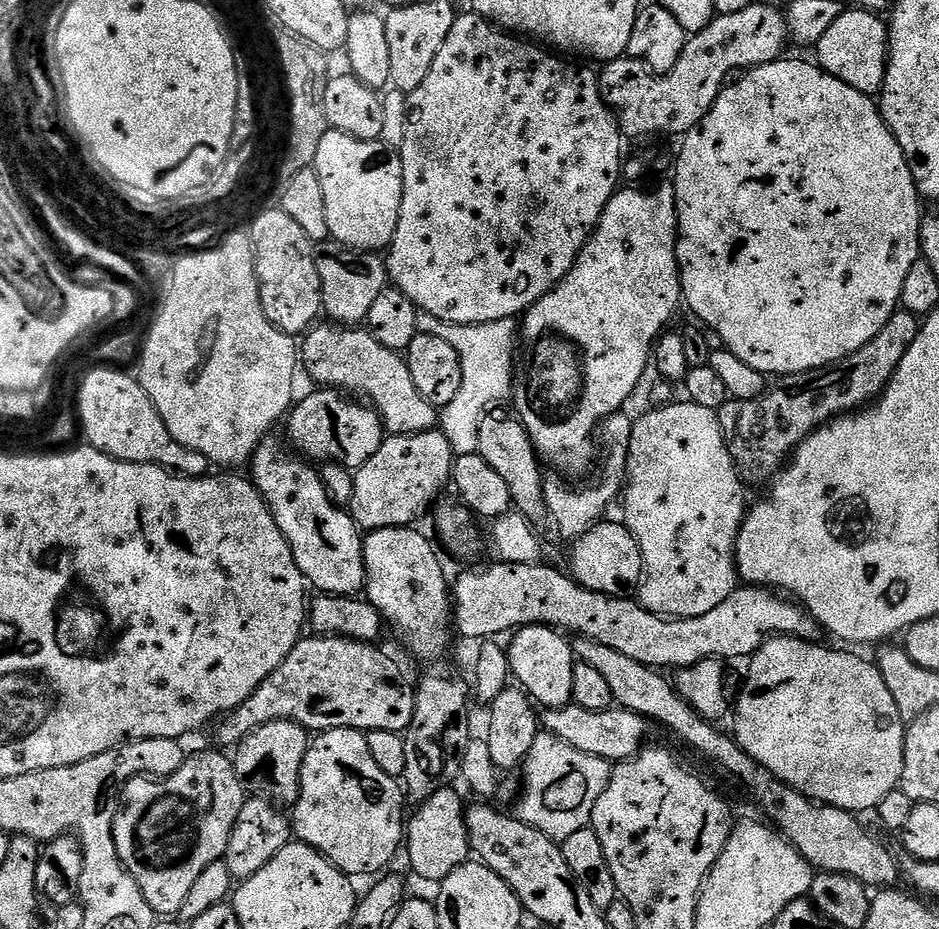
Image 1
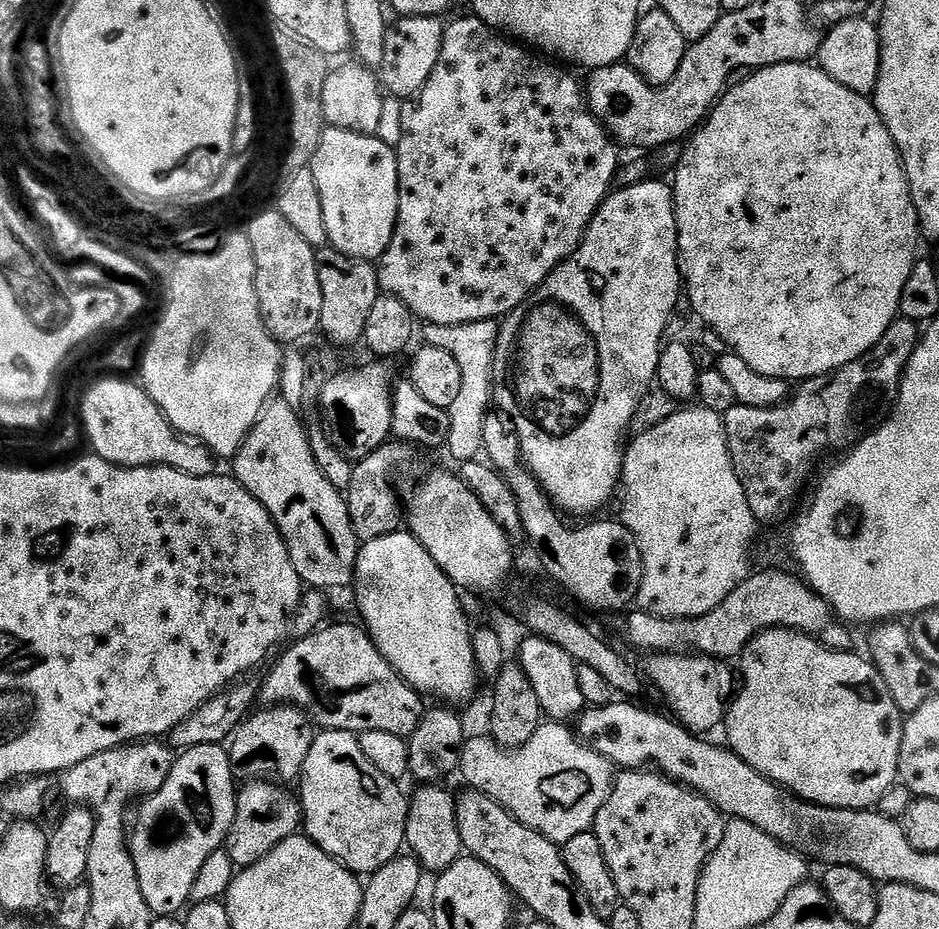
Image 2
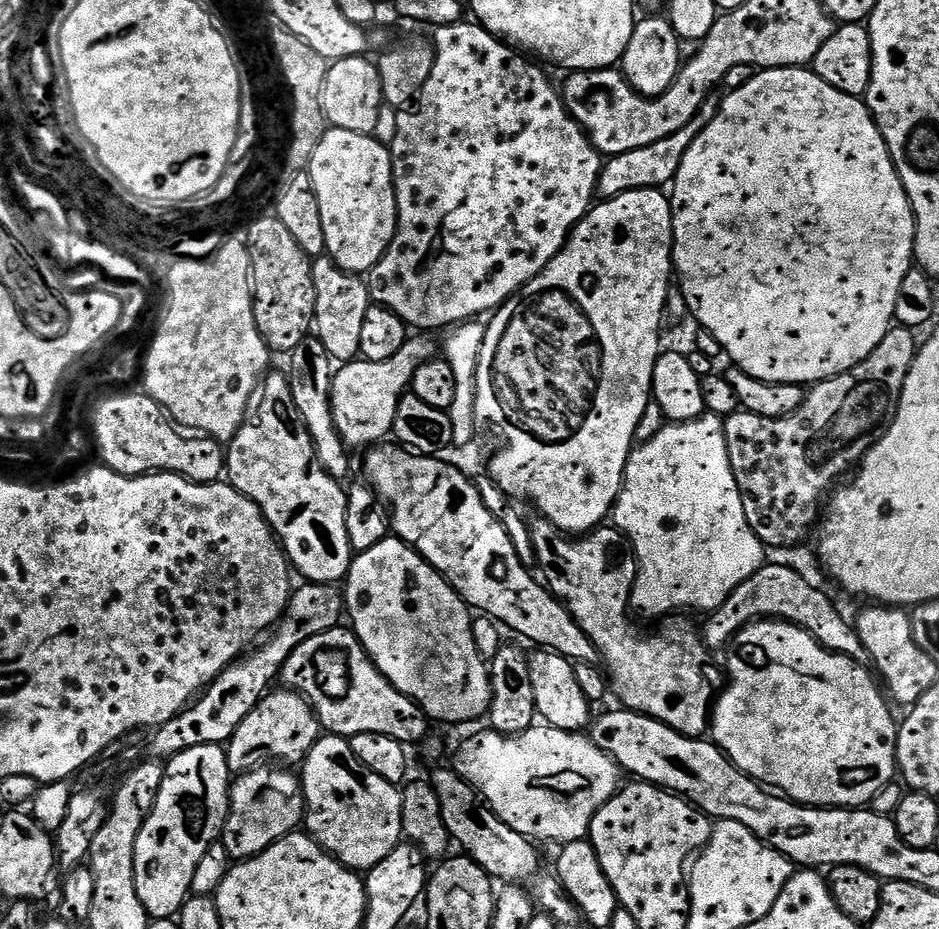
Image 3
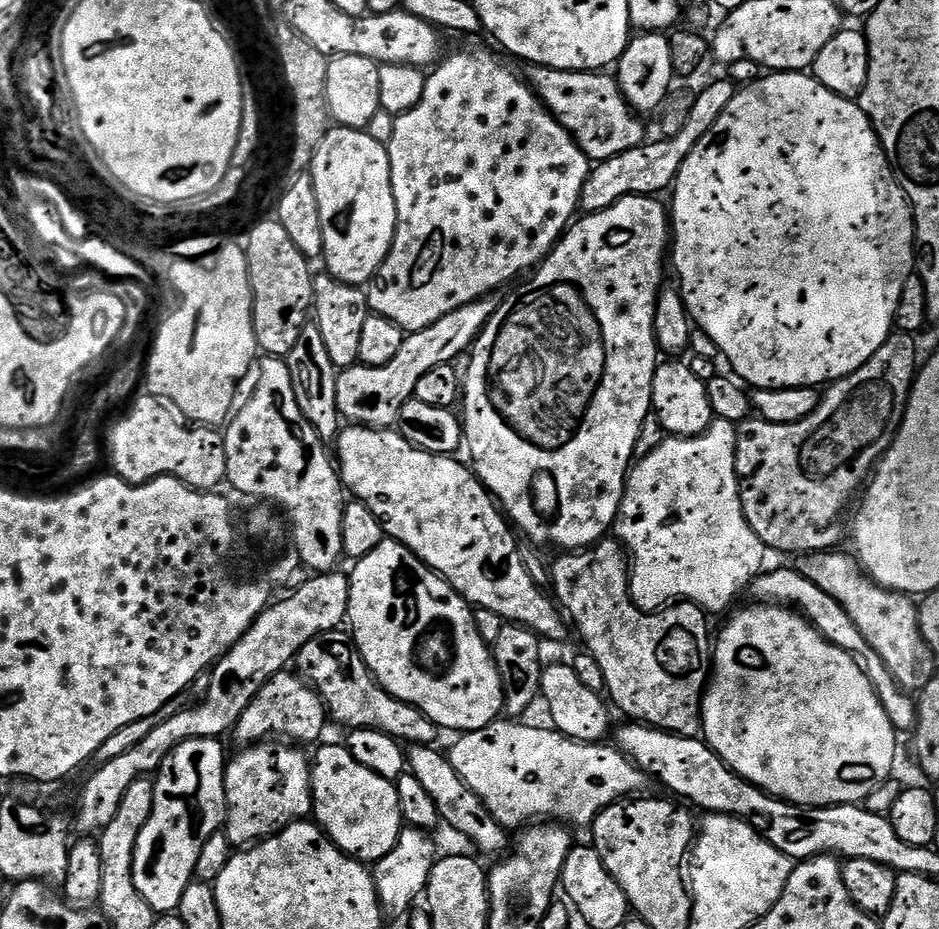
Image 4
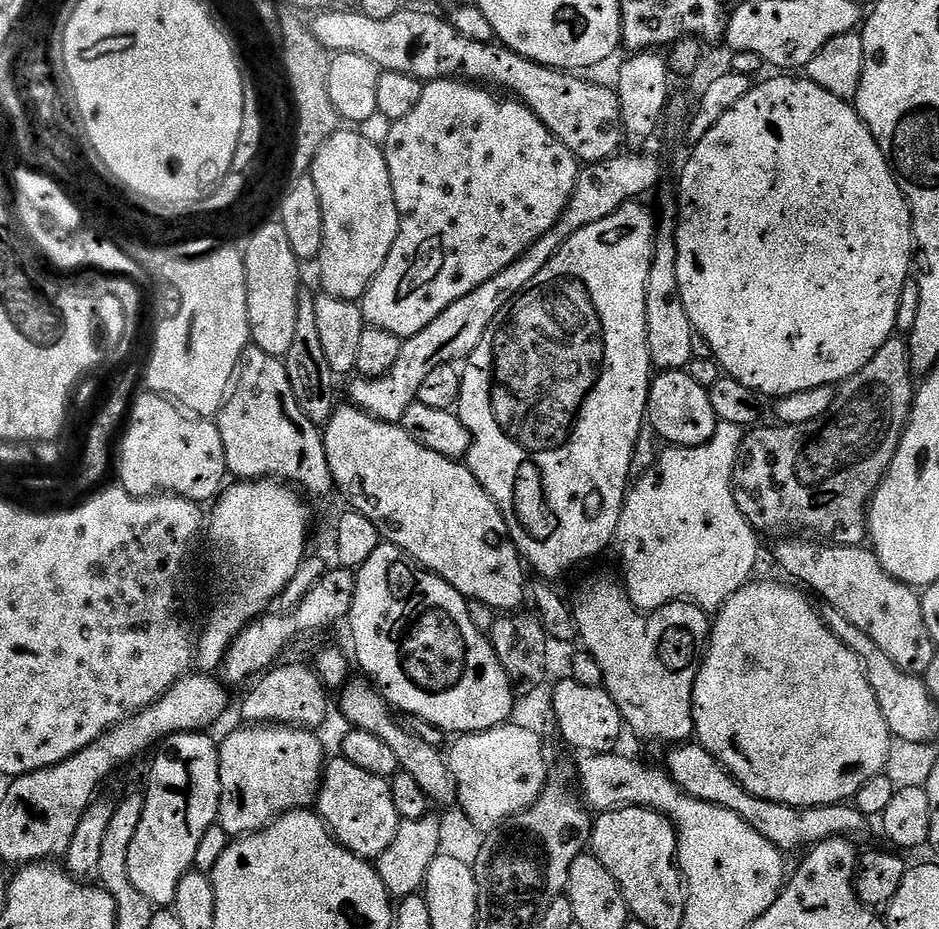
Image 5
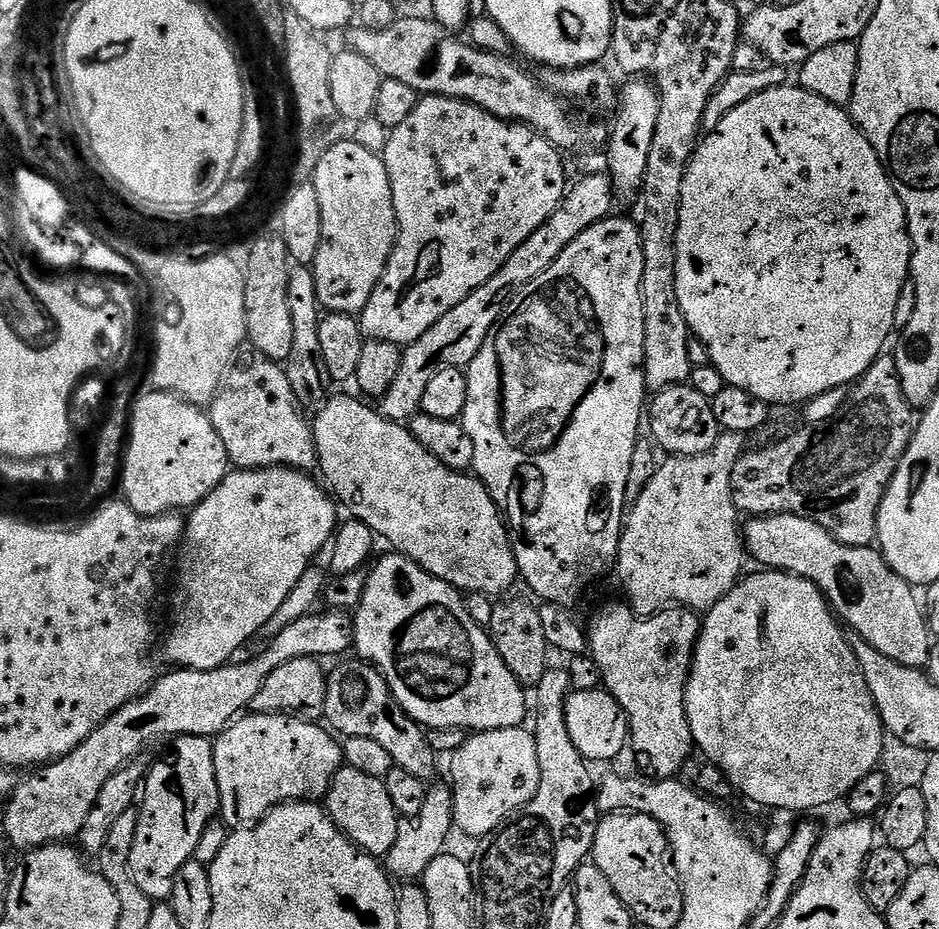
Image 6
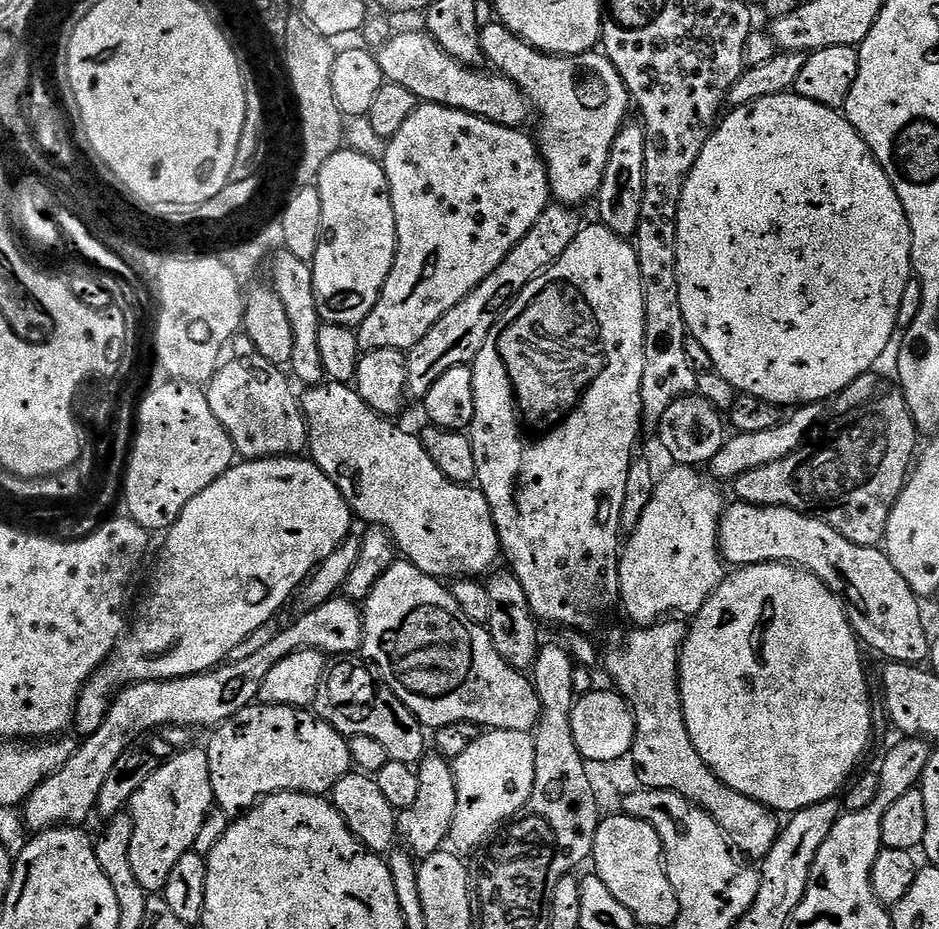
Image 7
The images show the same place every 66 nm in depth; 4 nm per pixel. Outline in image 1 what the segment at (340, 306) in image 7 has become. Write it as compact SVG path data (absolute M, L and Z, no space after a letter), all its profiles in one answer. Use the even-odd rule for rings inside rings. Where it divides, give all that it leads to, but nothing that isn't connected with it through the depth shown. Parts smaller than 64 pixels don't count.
M330 130L318 142L315 170L326 197L326 226L329 237L347 248L380 252L391 244L402 210L402 162L399 151L383 139L359 140Z

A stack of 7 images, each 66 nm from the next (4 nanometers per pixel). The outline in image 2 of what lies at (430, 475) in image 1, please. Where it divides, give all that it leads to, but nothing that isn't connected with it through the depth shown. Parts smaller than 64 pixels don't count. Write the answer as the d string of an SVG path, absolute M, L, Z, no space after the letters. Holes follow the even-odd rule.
M389 442L374 450L374 454L370 454L364 460L353 463L346 499L350 522L354 526L357 541L382 538L391 532L401 531L402 500L396 497L396 488L392 485L392 479L395 478L399 468L404 468L411 462L412 452L413 449L403 442Z

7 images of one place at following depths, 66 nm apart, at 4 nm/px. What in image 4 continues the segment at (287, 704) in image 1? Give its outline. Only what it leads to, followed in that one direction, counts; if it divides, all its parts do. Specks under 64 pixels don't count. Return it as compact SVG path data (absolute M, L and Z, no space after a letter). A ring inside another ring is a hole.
M347 631L327 632L300 648L294 661L299 675L307 680L324 699L324 706L333 721L345 724L345 729L377 728L408 746L435 745L438 729L422 710L394 698L372 676L355 643L349 642Z

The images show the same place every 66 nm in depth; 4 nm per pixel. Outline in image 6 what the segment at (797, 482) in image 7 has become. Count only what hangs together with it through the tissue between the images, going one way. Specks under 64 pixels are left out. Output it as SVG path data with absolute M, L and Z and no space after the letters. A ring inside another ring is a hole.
M882 354L868 367L866 374L851 385L846 402L838 410L838 414L834 414L834 418L830 418L825 424L817 424L813 428L800 426L797 432L789 431L778 440L765 443L763 445L765 448L756 448L753 452L752 449L745 451L744 455L738 458L738 462L732 468L732 473L730 474L730 490L732 491L737 513L744 515L745 512L745 517L748 518L781 516L782 514L801 516L807 520L818 522L818 526L825 528L838 542L857 546L871 545L876 540L876 519L878 518L878 510L882 506L882 498L898 470L901 458L906 454L908 443L912 441L914 431L914 416L912 420L912 415L914 415L914 409L912 403L906 398L906 394L902 394L902 382L898 378L895 359L891 355Z

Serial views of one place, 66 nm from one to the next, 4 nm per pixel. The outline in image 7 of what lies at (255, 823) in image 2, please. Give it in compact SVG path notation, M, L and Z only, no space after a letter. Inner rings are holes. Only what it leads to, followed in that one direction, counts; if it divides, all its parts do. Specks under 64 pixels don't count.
M253 702L225 720L209 736L212 737L206 743L206 751L210 762L212 799L215 807L221 808L229 818L239 817L275 792L309 792L311 796L324 796L354 768L349 737L303 708Z

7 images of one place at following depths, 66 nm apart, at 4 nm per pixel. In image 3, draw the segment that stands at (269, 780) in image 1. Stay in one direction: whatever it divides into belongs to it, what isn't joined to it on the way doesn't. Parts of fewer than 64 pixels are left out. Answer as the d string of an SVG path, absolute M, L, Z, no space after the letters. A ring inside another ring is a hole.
M272 690L263 700L242 718L242 726L226 745L228 753L228 771L232 774L243 774L267 765L279 762L284 766L300 766L308 756L308 751L320 741L322 729L316 712L308 704L308 699L291 690Z

